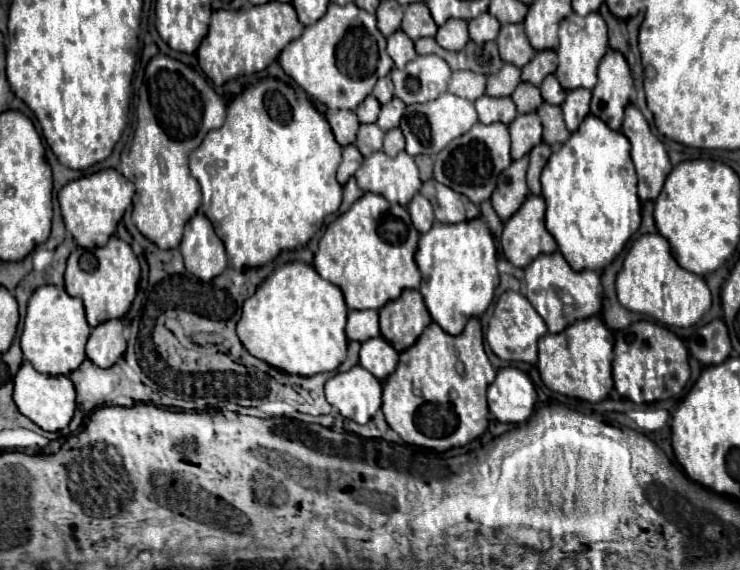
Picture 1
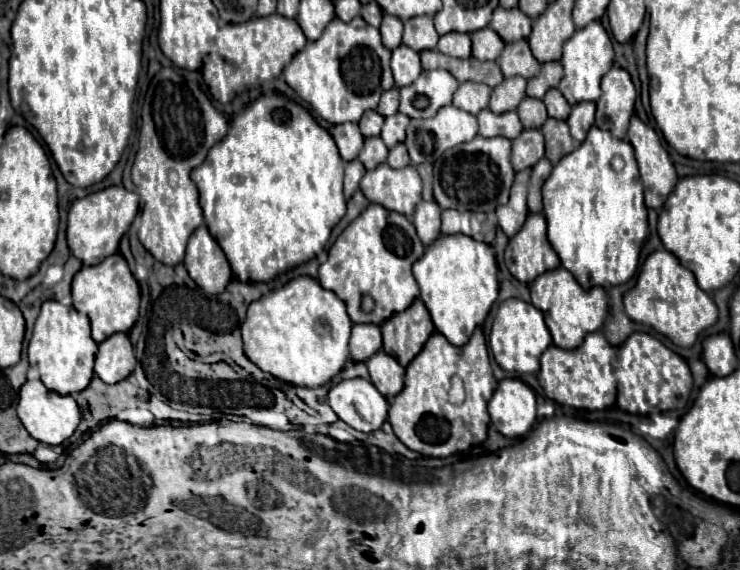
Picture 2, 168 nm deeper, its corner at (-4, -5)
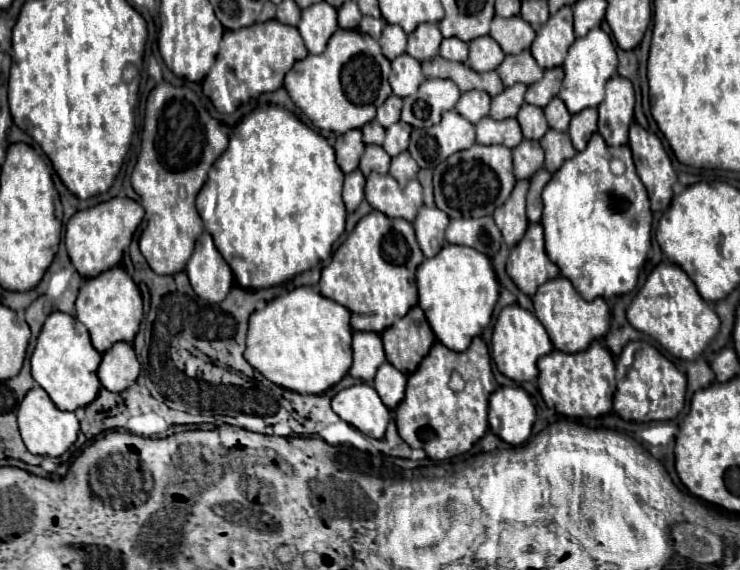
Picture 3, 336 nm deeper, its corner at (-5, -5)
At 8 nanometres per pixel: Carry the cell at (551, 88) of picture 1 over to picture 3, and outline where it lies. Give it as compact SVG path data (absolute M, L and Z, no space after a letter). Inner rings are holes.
M552 98L550 104L544 108L544 114L546 114L546 120L548 120L548 126L552 130L558 130L558 132L566 132L568 126L570 126L570 112L566 110L564 102L560 98Z

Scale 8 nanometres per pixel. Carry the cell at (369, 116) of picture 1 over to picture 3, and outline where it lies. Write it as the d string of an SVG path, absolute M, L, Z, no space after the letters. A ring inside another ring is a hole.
M368 122L366 126L362 126L362 136L364 136L364 144L382 144L384 142L384 128L378 126L378 122Z

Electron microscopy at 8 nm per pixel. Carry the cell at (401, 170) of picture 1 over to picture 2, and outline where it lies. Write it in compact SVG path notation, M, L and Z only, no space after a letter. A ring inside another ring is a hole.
M379 164L365 172L361 190L367 200L411 218L417 202L421 202L421 176L411 164L399 170L389 164Z

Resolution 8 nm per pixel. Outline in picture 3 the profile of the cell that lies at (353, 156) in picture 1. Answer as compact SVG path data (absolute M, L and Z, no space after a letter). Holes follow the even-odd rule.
M354 170L354 174L346 176L342 196L344 196L344 204L346 204L348 214L352 214L360 206L360 202L364 200L364 184L366 184L366 180L360 170Z

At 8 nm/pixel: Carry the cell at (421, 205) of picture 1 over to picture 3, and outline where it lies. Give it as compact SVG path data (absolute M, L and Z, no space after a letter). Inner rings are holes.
M422 206L422 210L418 212L418 218L414 220L414 230L426 258L436 256L438 250L442 250L442 246L446 244L444 232L446 232L448 222L450 218L436 206L434 208Z

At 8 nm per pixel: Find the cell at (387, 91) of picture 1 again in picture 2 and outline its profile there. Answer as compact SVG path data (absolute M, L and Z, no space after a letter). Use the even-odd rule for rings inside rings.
M393 86L393 88L387 90L385 94L381 94L377 112L379 112L381 116L391 116L391 114L397 112L397 106L399 106L399 88Z

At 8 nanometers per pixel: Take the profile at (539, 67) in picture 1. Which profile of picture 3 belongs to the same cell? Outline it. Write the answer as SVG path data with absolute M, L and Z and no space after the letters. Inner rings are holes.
M552 68L552 70L544 70L544 78L534 82L534 86L530 86L526 90L526 102L532 106L540 106L544 108L560 90L564 72L562 68Z

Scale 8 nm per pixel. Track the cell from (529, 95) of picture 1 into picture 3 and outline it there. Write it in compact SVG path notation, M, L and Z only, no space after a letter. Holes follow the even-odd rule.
M524 104L522 110L518 112L516 120L518 120L518 124L522 128L522 136L526 140L540 140L548 132L548 122L544 118L542 108L538 108L538 106Z

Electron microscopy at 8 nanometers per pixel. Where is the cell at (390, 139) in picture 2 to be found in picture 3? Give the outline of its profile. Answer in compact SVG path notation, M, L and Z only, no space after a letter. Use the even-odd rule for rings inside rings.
M396 122L394 126L390 126L386 130L386 140L382 144L382 148L390 154L390 156L398 156L400 152L408 150L408 140L410 140L410 132L412 132L412 126L406 124L406 122Z

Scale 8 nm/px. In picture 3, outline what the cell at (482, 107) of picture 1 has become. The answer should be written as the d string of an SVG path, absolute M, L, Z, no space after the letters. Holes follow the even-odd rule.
M482 118L476 126L476 142L484 146L502 144L514 148L522 142L522 132L516 118L506 118L502 122L494 122L492 118Z

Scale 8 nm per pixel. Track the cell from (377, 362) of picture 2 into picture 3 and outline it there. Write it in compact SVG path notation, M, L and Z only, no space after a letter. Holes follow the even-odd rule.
M384 362L384 364L378 368L372 386L378 390L382 402L384 402L390 410L396 410L396 406L404 400L406 376L404 376L400 370L396 370L394 366L390 366L388 362Z

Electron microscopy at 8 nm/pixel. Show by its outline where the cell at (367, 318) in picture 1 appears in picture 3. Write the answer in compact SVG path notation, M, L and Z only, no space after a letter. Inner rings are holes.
M354 332L352 350L354 350L354 362L348 374L352 378L372 382L376 376L376 370L386 362L380 336L370 332Z

